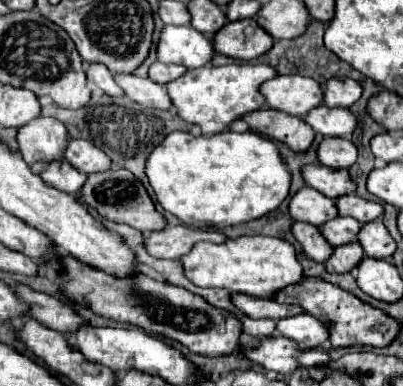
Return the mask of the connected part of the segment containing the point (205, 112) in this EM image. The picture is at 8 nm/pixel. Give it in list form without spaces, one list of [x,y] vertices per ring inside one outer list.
[[[232,63],[224,67],[208,65],[206,69],[186,71],[178,81],[172,81],[170,85],[166,85],[166,89],[172,97],[174,109],[184,121],[200,125],[204,135],[216,135],[226,131],[232,121],[244,117],[246,113],[266,107],[266,99],[260,93],[260,85],[274,77],[278,77],[278,71],[264,63],[258,63],[258,65]]]

